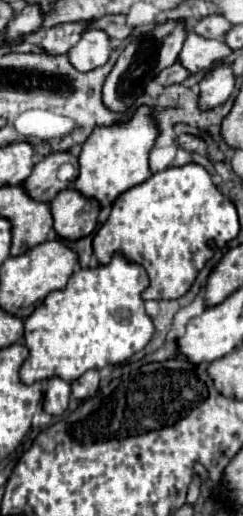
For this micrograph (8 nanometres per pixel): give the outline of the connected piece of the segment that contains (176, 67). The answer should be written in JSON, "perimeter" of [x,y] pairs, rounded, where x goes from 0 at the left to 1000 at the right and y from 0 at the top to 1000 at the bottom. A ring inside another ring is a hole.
{"perimeter":[[[720,120],[712,128],[663,136],[663,140],[638,147],[638,159],[663,163],[663,167],[695,167],[695,163],[728,163],[728,159],[745,163],[770,147],[778,147],[778,140],[770,140],[737,120]]]}

